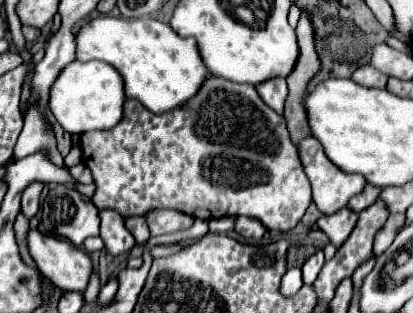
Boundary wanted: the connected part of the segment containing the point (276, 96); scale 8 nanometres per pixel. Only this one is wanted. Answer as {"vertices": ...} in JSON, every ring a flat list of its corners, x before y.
{"vertices":[[277,79,277,81,267,81,265,85,259,85,257,87,261,99,265,101,267,107,271,107,275,113,283,115,285,111,285,101,287,101,287,83]]}

